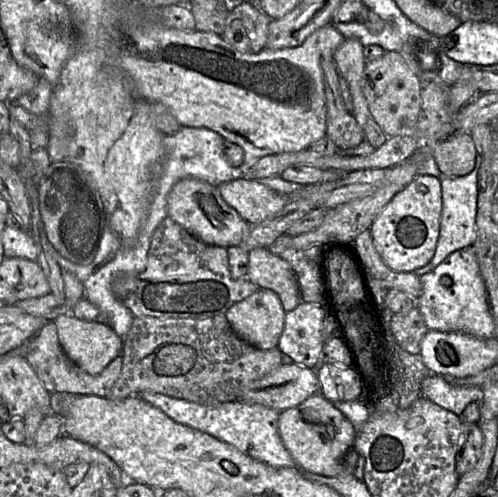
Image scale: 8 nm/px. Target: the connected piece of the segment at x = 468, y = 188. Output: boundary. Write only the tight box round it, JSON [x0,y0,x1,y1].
[413,154,482,276]

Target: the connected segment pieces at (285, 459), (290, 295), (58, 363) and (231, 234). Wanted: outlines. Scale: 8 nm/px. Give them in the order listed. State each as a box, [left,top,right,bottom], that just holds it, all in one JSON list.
[[137,391,298,467],[248,248,303,312],[26,322,122,397],[167,177,250,246]]

